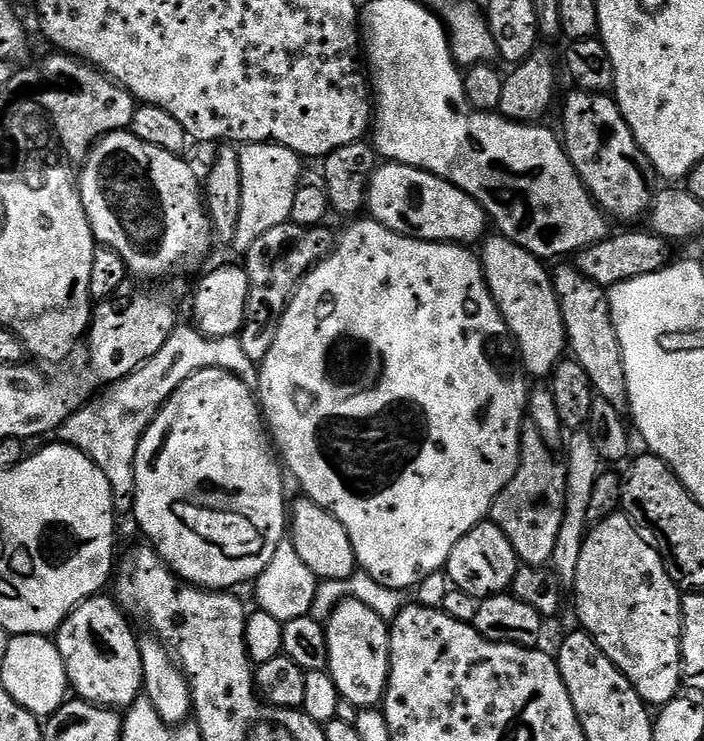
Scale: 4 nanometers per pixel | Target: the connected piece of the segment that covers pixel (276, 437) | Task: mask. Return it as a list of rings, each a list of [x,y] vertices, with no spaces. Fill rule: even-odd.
[[[360,218],[349,224],[352,225],[344,233],[339,233],[332,253],[304,276],[280,316],[270,354],[266,354],[264,361],[258,365],[258,403],[267,431],[287,471],[296,475],[307,499],[322,506],[331,516],[338,518],[338,522],[342,522],[362,572],[384,588],[412,590],[427,575],[447,565],[454,546],[458,546],[460,539],[474,530],[474,526],[485,523],[491,513],[492,503],[508,485],[510,478],[514,478],[520,465],[520,431],[526,423],[530,384],[519,371],[500,369],[492,361],[500,356],[500,348],[496,344],[509,343],[510,333],[504,316],[490,294],[484,268],[475,251],[458,244],[433,244],[431,240],[403,236],[371,218]]]

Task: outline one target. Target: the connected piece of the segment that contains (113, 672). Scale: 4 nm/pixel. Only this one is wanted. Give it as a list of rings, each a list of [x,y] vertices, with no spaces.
[[[99,594],[82,601],[64,619],[62,626],[56,629],[54,643],[58,654],[62,654],[62,662],[66,666],[71,691],[79,699],[89,700],[92,704],[98,704],[102,708],[127,710],[131,708],[134,701],[141,699],[144,686],[140,640],[132,633],[132,628],[128,625],[129,617],[124,609],[111,595],[108,595],[109,597],[106,595]]]

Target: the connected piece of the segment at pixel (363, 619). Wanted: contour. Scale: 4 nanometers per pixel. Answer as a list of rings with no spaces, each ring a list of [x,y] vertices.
[[[344,600],[326,619],[326,646],[328,647],[327,673],[338,686],[341,697],[350,701],[354,707],[374,708],[384,699],[384,691],[388,688],[388,671],[390,670],[390,642],[388,634],[390,624],[383,620],[364,600]]]

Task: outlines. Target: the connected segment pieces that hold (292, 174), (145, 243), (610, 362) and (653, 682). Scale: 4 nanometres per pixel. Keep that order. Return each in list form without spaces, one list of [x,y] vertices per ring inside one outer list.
[[[245,144],[239,149],[242,166],[242,210],[231,247],[246,254],[266,230],[289,223],[292,218],[294,194],[302,175],[302,158],[281,144]]]
[[[131,130],[111,132],[96,143],[88,159],[83,161],[84,173],[79,173],[78,187],[86,218],[96,236],[97,245],[122,254],[129,273],[141,276],[141,281],[160,280],[168,276],[183,260],[197,252],[204,256],[213,247],[211,223],[208,221],[206,200],[202,195],[202,180],[184,161],[183,155],[142,142]]]
[[[571,263],[561,264],[564,265],[557,272],[553,271],[551,277],[552,284],[556,288],[556,297],[560,300],[564,329],[568,332],[567,347],[589,376],[595,395],[606,399],[621,414],[627,413],[629,406],[626,366],[622,358],[618,334],[614,330],[607,291],[590,282],[590,278],[586,278],[586,274],[582,274]]]
[[[608,516],[602,523],[591,525],[578,559],[574,592],[576,612],[580,615],[579,627],[596,639],[600,649],[612,659],[618,670],[622,670],[645,704],[663,706],[681,695],[684,679],[684,659],[680,649],[684,633],[682,592],[670,578],[667,563],[660,553],[644,541],[644,535],[627,516]]]

